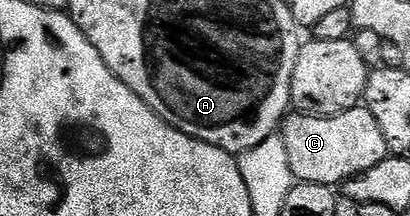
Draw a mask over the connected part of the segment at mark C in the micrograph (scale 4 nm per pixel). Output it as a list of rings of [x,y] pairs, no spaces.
[[[364,107],[332,115],[293,111],[281,122],[279,135],[283,139],[283,147],[287,147],[287,159],[291,162],[294,178],[307,183],[337,187],[390,156],[387,139],[383,139],[383,131],[379,131],[375,115]]]

